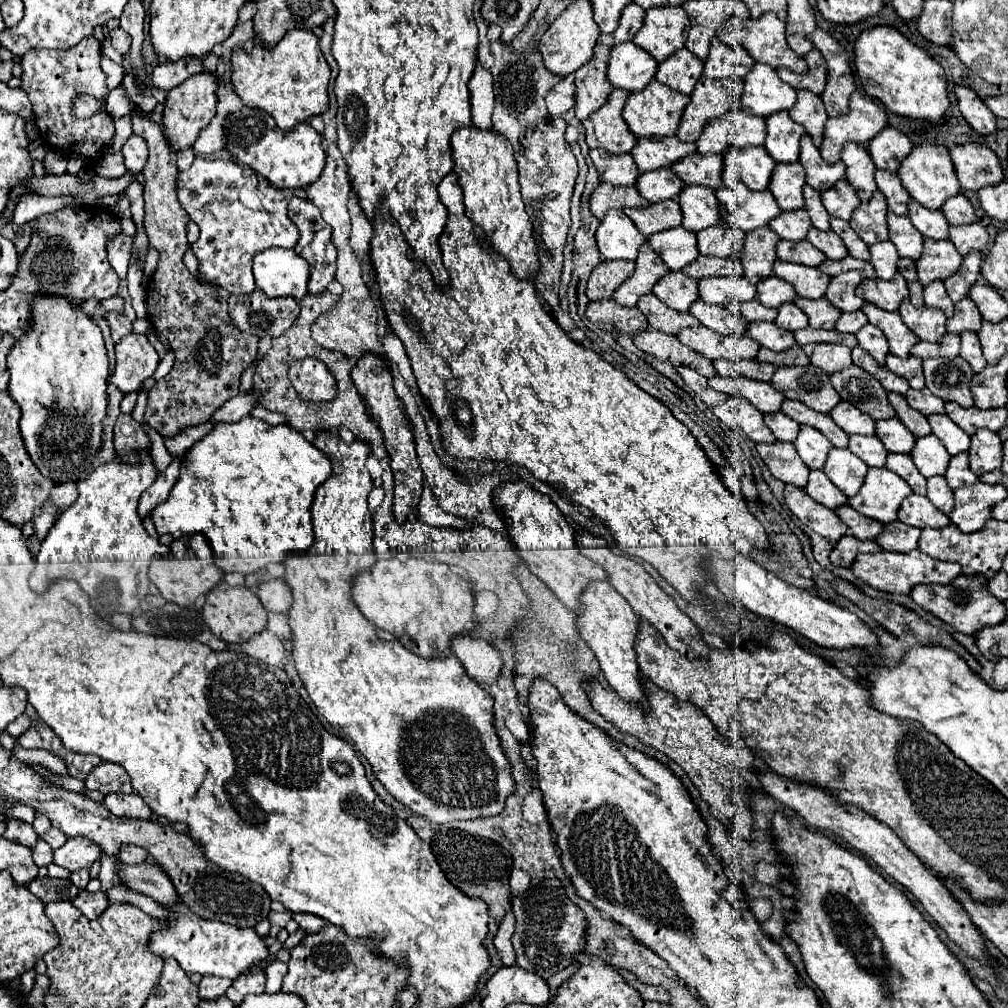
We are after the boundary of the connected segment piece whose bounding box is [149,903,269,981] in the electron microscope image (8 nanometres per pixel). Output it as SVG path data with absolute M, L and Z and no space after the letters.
M177 903L169 907L173 913L173 919L167 921L167 929L153 933L149 949L163 959L173 957L179 961L179 965L187 973L201 973L201 975L213 975L213 977L227 977L227 979L239 979L241 975L247 975L251 969L261 967L267 957L267 945L259 935L255 935L255 929L241 929L231 927L221 921L205 921L187 911L183 903Z

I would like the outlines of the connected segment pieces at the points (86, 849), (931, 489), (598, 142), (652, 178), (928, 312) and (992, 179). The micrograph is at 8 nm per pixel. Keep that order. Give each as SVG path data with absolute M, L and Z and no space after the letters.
M67 839L63 847L55 849L53 863L69 871L79 871L83 867L89 869L99 855L101 855L99 847L89 839Z
M939 475L927 479L927 497L929 497L931 503L933 503L939 511L943 511L945 515L949 515L951 509L953 509L953 505L955 505L951 487L947 485L945 477L939 477Z
M615 89L607 103L583 121L589 149L605 149L609 153L631 153L637 137L631 135L621 111L629 99L629 91Z
M659 169L659 171L647 171L639 175L635 187L649 203L655 203L665 199L677 199L685 183L671 169Z
M905 299L899 307L899 313L901 313L905 325L923 341L939 343L941 337L947 333L947 329L945 329L947 317L939 309L933 309L933 307L917 309L911 305L909 299Z
M969 143L949 147L959 183L967 191L979 191L1003 181L999 157L985 145Z

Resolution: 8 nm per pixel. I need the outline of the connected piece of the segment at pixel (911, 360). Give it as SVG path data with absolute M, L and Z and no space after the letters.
M887 355L887 369L903 379L909 381L911 389L923 389L925 387L925 377L923 377L923 367L921 367L921 359L915 357L907 357L907 359L899 359L895 355Z

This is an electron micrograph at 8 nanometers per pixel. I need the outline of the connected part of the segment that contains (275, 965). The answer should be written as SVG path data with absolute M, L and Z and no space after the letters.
M279 959L271 961L271 963L267 965L267 969L265 969L265 977L267 977L267 987L265 987L265 991L267 991L267 993L279 991L285 975L287 975L287 963L283 963L283 961L279 961Z

